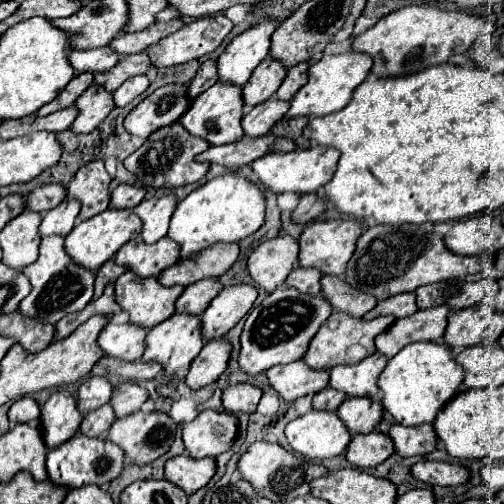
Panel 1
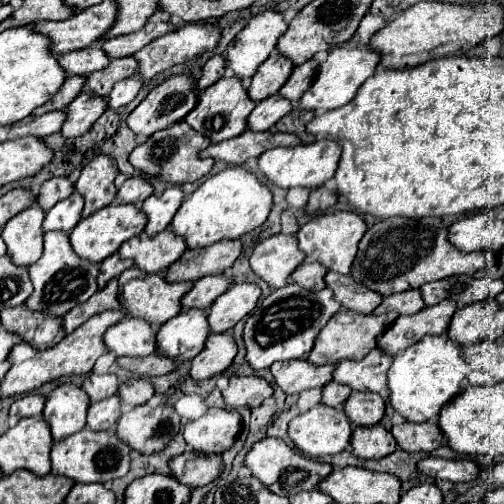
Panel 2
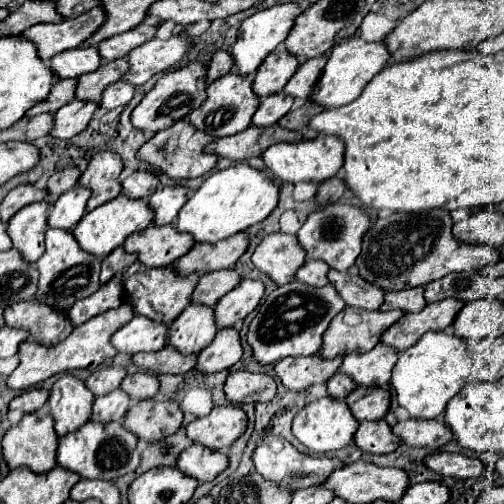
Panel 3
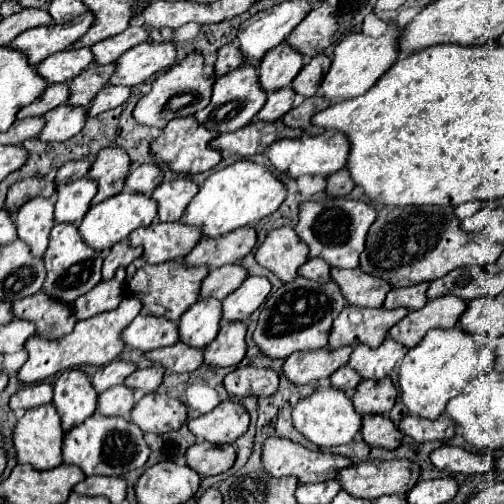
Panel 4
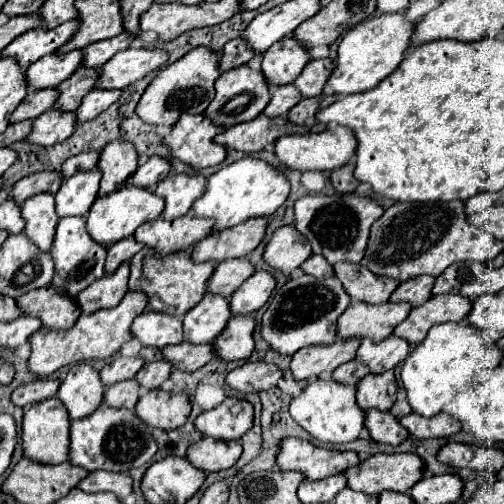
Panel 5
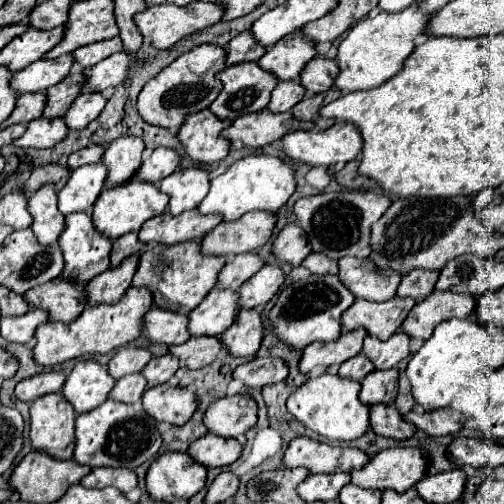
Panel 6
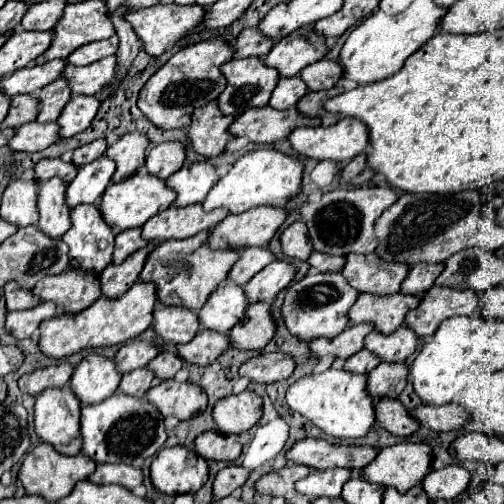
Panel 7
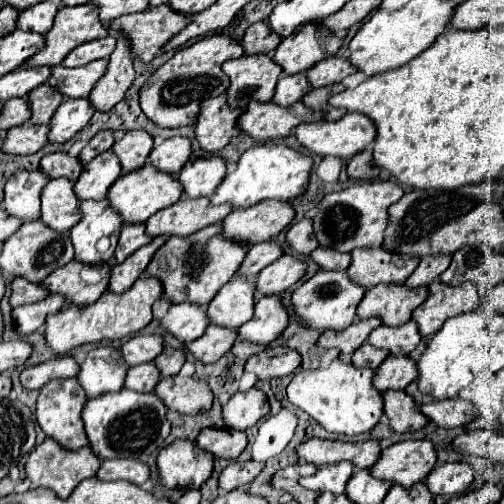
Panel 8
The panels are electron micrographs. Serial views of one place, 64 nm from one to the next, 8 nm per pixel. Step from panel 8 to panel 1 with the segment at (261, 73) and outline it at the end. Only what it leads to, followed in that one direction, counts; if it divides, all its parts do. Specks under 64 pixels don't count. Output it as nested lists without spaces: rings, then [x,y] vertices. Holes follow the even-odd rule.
[[[214,84],[212,88],[208,88],[206,92],[202,92],[198,98],[194,98],[190,102],[190,108],[184,112],[184,116],[180,118],[180,124],[198,138],[208,140],[212,146],[218,144],[232,144],[236,140],[240,140],[244,136],[242,128],[240,128],[240,120],[242,120],[242,90],[232,86],[232,84]]]

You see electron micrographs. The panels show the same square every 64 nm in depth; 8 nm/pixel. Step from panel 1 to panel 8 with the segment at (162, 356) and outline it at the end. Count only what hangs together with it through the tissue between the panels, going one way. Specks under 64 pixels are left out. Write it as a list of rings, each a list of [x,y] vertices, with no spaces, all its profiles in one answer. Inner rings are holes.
[[[234,276],[224,284],[206,308],[210,324],[222,328],[238,328],[252,316],[254,308],[254,280]]]

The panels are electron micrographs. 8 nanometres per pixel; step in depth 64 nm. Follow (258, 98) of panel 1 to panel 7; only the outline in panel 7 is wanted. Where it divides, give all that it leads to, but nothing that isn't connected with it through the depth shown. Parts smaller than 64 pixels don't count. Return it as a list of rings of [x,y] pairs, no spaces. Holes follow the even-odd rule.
[[[304,26],[276,42],[270,54],[264,58],[264,64],[276,68],[280,76],[290,78],[308,64],[320,60],[324,54],[326,50],[322,48],[322,38],[316,36],[310,26]]]

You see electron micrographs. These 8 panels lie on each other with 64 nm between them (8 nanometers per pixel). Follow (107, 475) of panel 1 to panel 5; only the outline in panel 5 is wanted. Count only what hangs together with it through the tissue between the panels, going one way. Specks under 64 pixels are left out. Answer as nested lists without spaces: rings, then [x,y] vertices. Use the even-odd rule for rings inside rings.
[[[98,408],[94,414],[74,420],[70,424],[70,452],[68,462],[88,472],[130,472],[132,468],[144,466],[156,454],[156,442],[150,426],[136,418],[134,410]]]

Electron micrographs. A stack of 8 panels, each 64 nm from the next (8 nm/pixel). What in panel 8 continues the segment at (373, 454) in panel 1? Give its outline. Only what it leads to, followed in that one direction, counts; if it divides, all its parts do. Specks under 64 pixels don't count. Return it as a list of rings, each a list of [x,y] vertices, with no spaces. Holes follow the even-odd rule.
[[[384,392],[384,416],[390,422],[390,428],[398,434],[416,432],[428,420],[422,412],[418,412],[414,400],[404,392]]]

